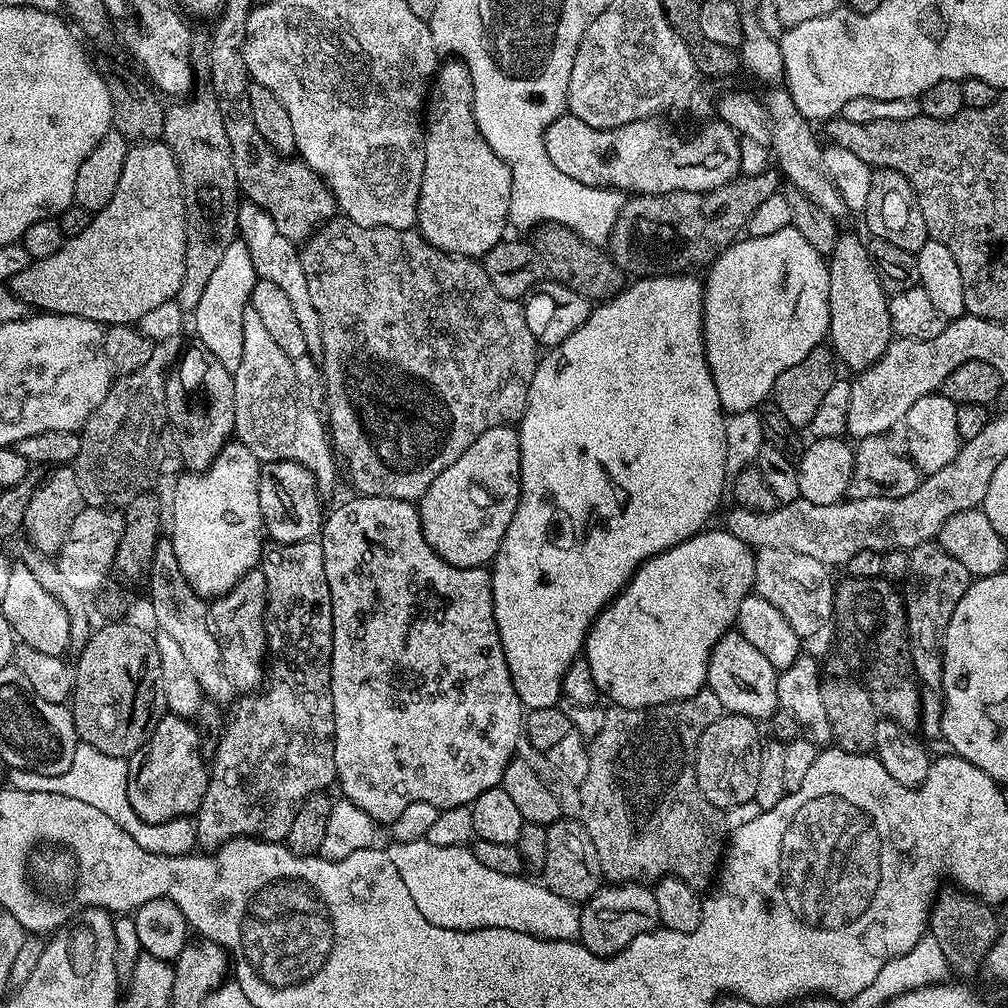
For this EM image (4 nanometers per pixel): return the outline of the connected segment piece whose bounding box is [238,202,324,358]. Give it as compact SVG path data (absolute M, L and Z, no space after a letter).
M251 202L241 203L238 210L238 236L243 240L246 250L250 250L250 258L254 262L254 270L259 279L274 282L290 298L290 307L298 317L302 326L302 334L306 337L308 355L313 358L323 357L322 326L318 322L318 310L314 310L314 302L310 302L310 286L306 286L306 270L302 270L300 248L278 226L274 226L274 218L262 210L262 206Z

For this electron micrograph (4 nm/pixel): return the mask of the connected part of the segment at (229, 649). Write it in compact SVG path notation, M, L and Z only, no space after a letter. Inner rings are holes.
M257 566L247 572L227 594L215 597L208 610L208 621L218 638L218 650L222 650L224 673L240 694L257 691L266 676L268 638L264 634L264 605L267 595L268 583L264 571Z

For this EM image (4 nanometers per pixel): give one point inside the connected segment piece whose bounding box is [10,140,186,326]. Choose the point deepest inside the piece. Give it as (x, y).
(131, 257)

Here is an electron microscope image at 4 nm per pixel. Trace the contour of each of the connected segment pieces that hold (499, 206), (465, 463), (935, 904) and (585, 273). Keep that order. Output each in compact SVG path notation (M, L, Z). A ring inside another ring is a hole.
M445 59L437 67L426 101L426 131L424 134L424 173L418 198L415 227L430 246L455 257L483 258L495 244L505 239L504 227L509 227L508 211L512 197L512 175L508 163L482 138L472 109L472 75L464 61Z
M507 424L494 426L494 430L486 430L482 438L458 458L426 490L426 494L418 501L420 509L420 525L426 542L446 562L459 568L483 568L491 565L496 551L500 548L502 538L506 534L506 526L510 526L510 518L514 518L514 510L520 501L520 434L515 427Z
M948 886L941 891L932 902L932 910L928 918L928 928L935 942L942 948L945 958L953 969L960 972L972 972L976 963L983 961L988 951L995 944L998 935L996 916L991 907L979 900L970 892L957 890Z
M542 224L535 229L534 235L536 237L531 237L530 243L542 258L545 273L582 294L589 302L603 302L625 287L625 273L616 267L611 255L574 234L574 230L561 224Z

